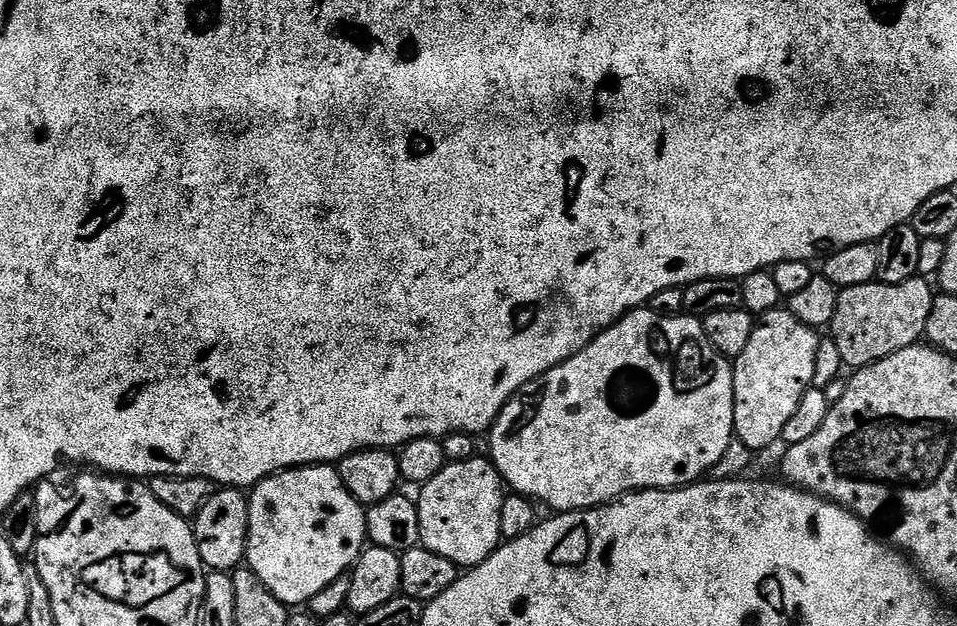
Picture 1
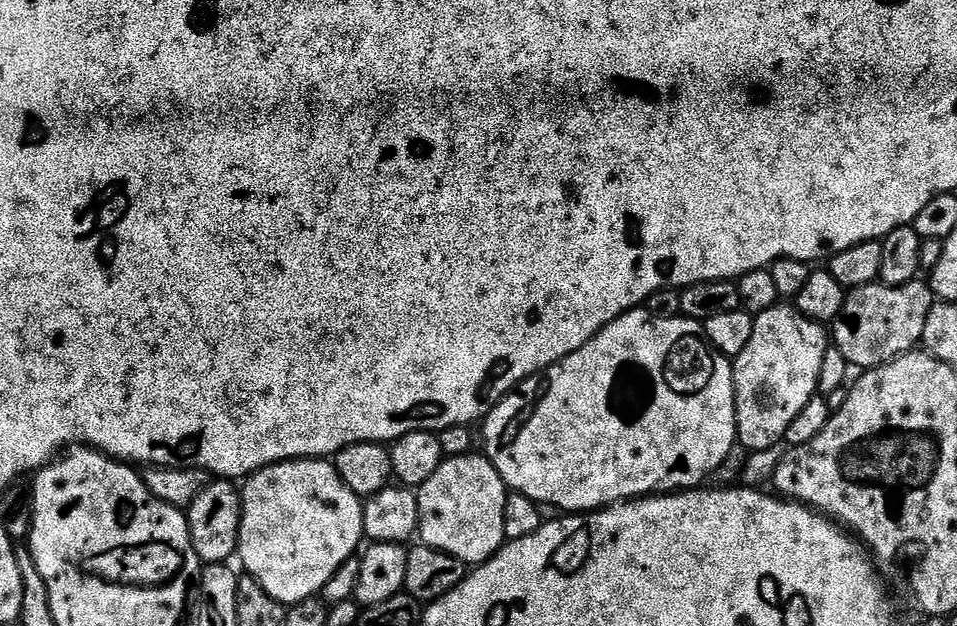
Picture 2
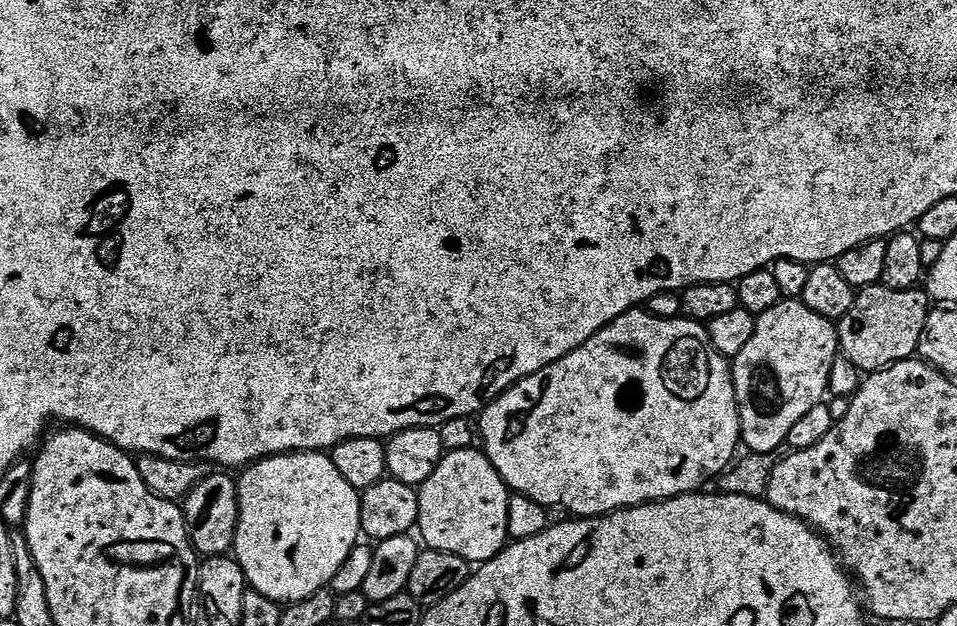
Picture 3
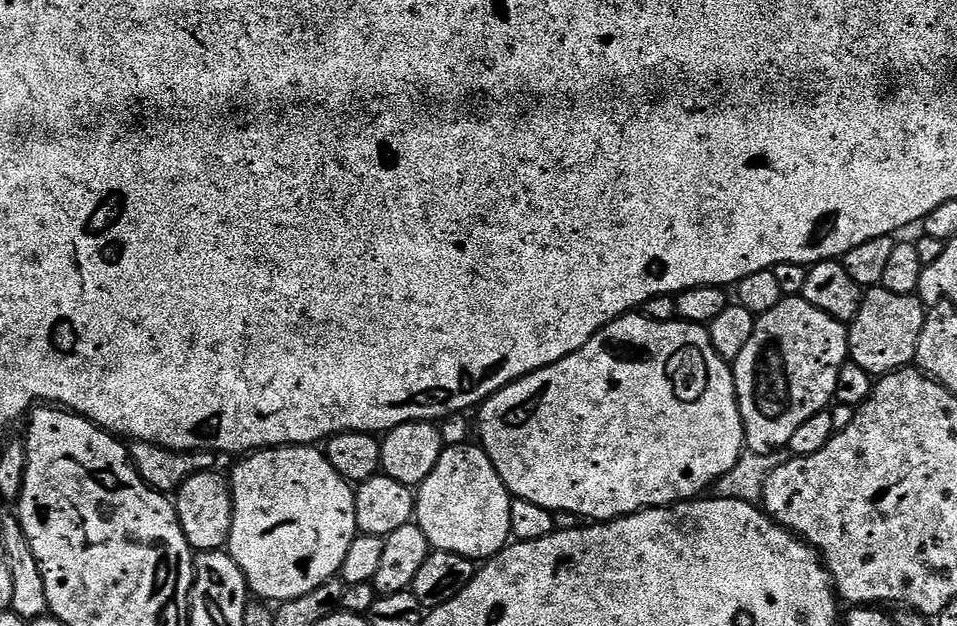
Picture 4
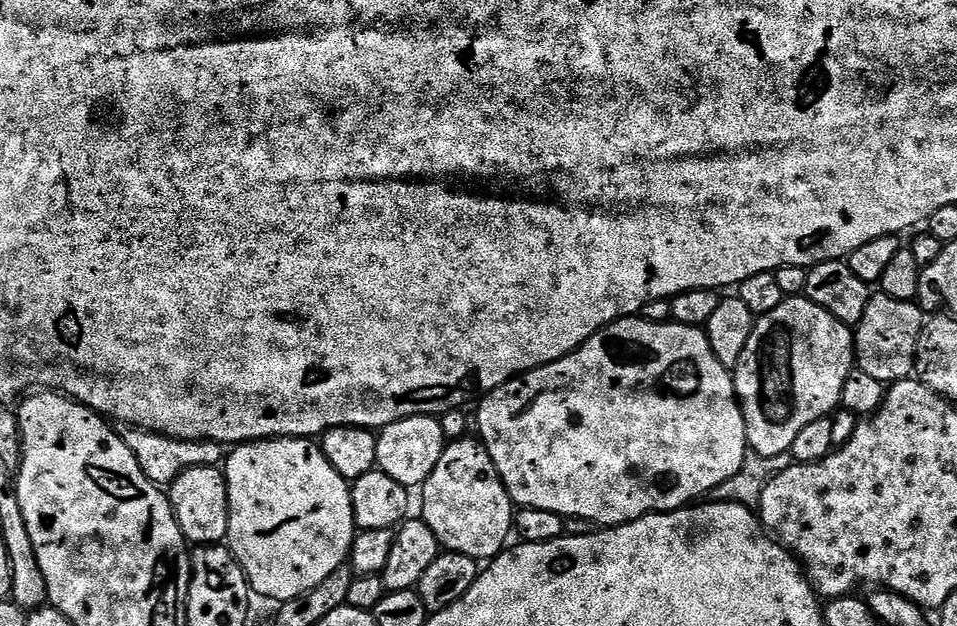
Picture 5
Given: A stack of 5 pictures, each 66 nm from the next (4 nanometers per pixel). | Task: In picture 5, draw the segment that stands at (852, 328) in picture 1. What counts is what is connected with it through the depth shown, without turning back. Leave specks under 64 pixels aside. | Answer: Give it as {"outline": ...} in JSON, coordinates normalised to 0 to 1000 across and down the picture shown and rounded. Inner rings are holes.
{"outline":[[[916,465],[907,479],[905,502],[901,502],[901,508],[892,521],[893,586],[917,604],[925,617],[950,605],[957,585],[959,540],[966,526],[967,510],[968,500],[960,484],[930,476],[925,466]]]}

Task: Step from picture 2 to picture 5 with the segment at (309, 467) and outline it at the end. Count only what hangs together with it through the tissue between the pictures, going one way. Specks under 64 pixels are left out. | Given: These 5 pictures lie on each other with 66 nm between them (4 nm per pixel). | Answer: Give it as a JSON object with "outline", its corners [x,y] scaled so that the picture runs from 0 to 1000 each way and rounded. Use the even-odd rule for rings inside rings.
{"outline":[[[287,696],[284,703],[263,703],[259,709],[248,709],[237,724],[232,752],[238,772],[238,861],[236,869],[253,904],[259,925],[259,938],[266,950],[269,946],[270,950],[277,952],[280,958],[288,958],[287,962],[311,955],[316,949],[328,942],[328,936],[332,936],[332,930],[341,930],[341,923],[345,923],[345,917],[349,917],[349,911],[361,906],[374,848],[368,807],[368,781],[365,768],[359,767],[357,757],[353,757],[353,751],[349,751],[349,744],[345,744],[339,717],[333,708],[311,696]]]}

